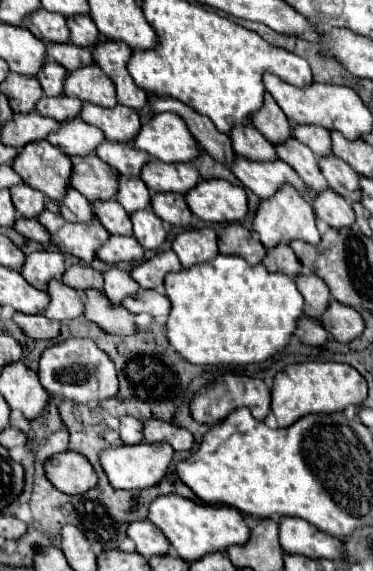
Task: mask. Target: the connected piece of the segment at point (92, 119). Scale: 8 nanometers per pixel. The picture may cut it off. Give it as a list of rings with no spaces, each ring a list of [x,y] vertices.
[[[85,103],[81,109],[81,119],[89,125],[99,127],[109,141],[117,143],[133,143],[133,139],[141,131],[139,115],[123,105],[105,109],[93,103]]]

